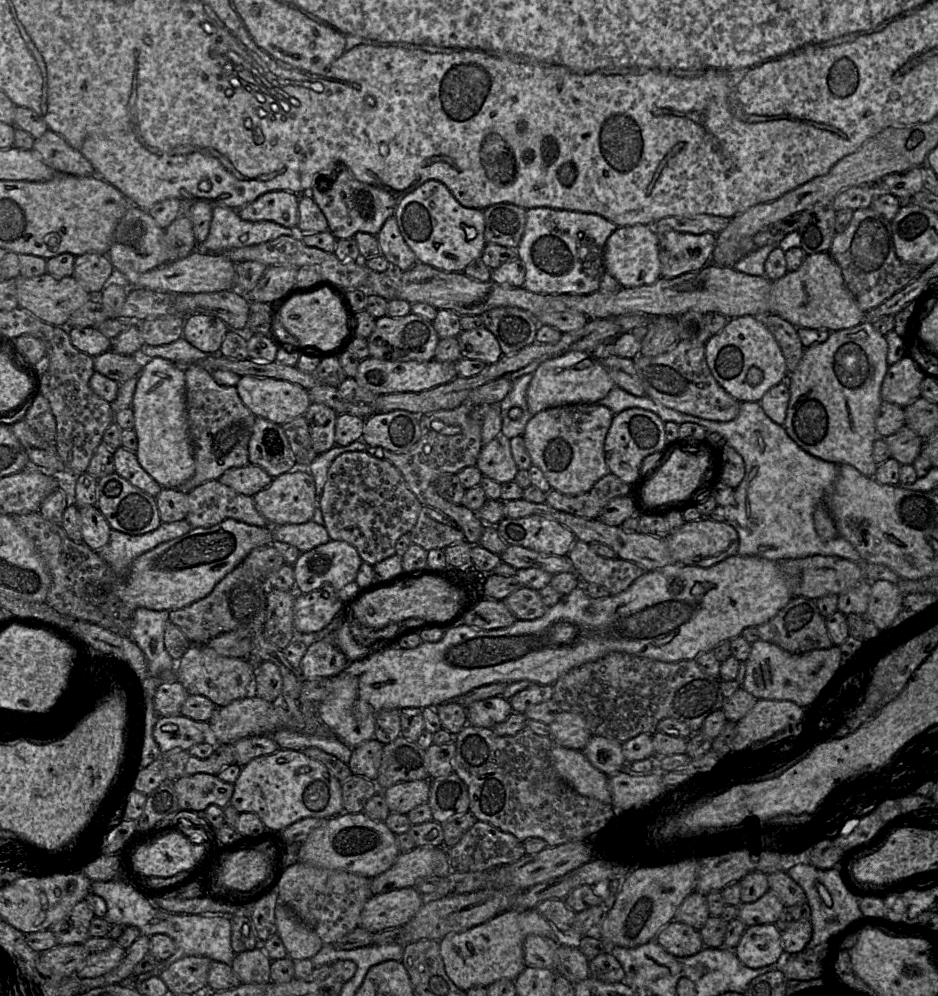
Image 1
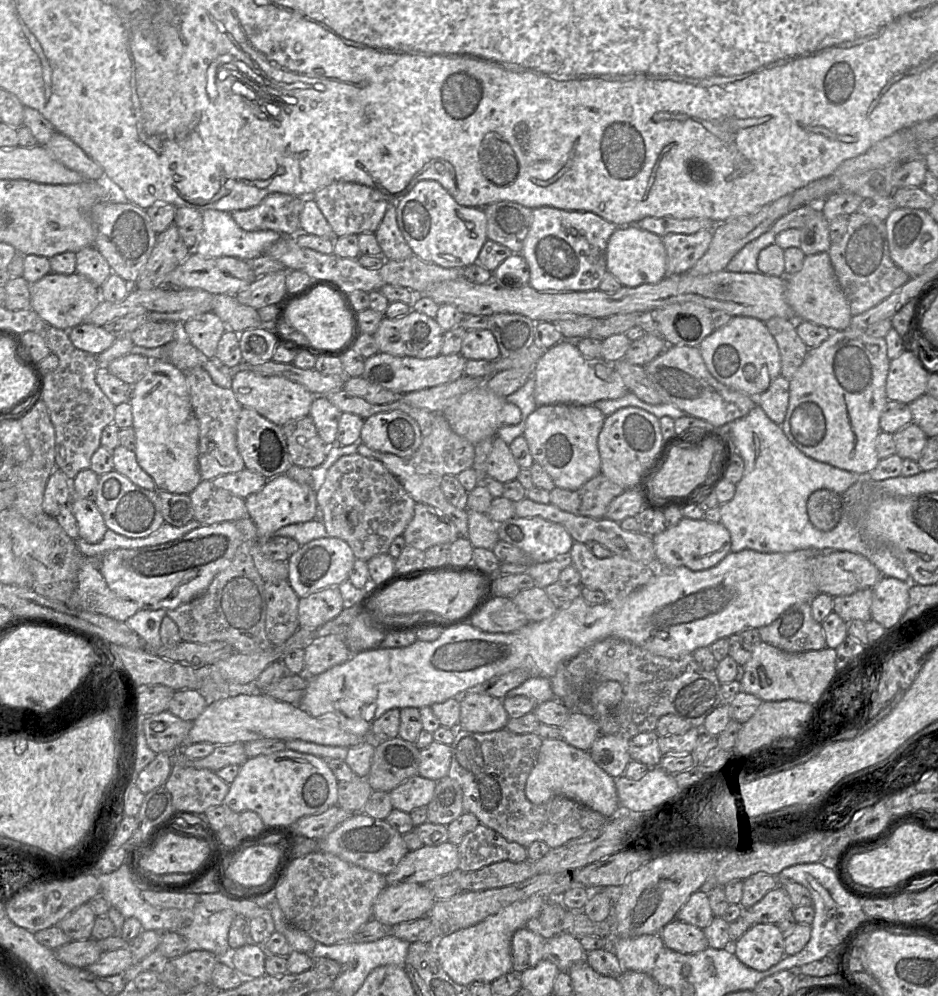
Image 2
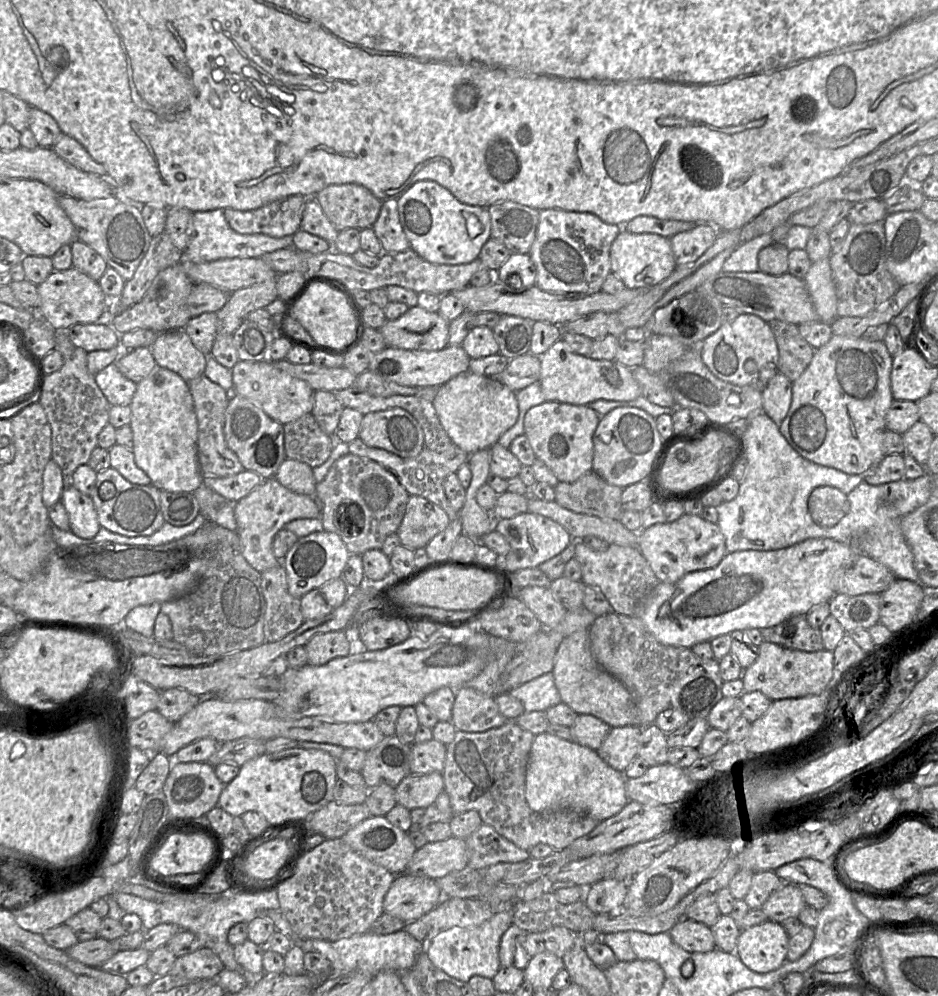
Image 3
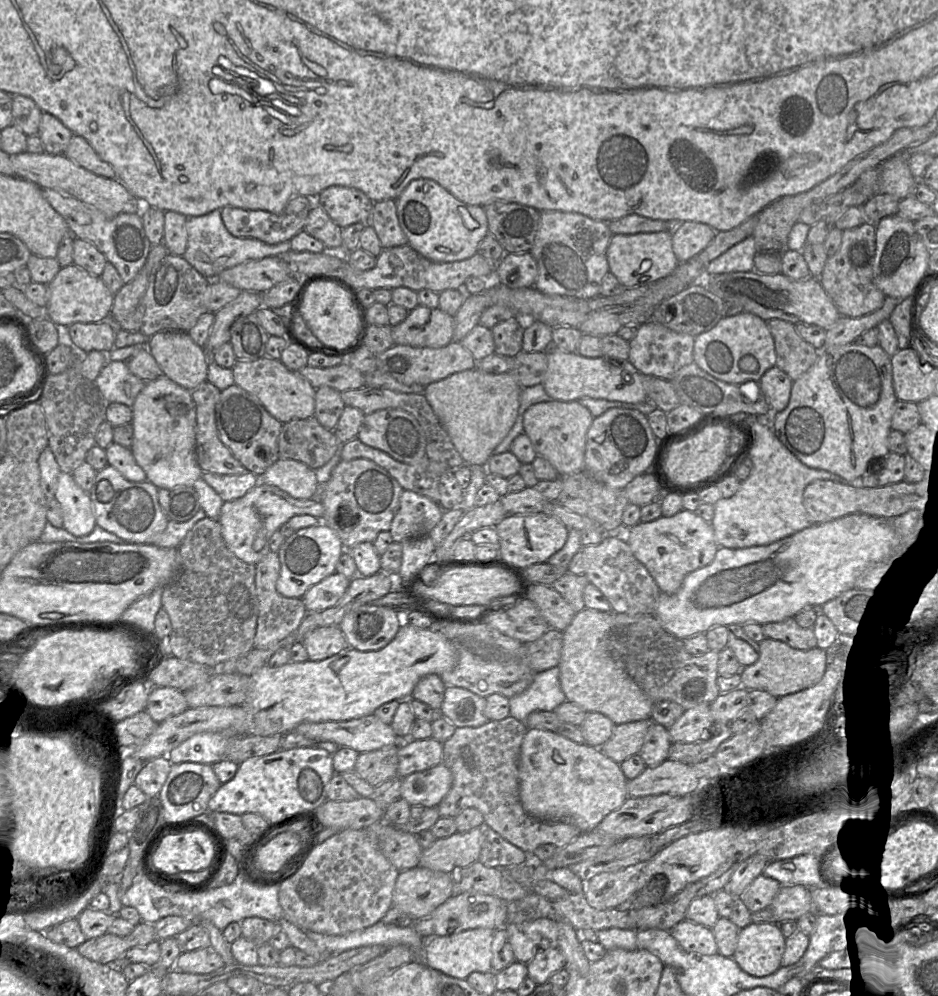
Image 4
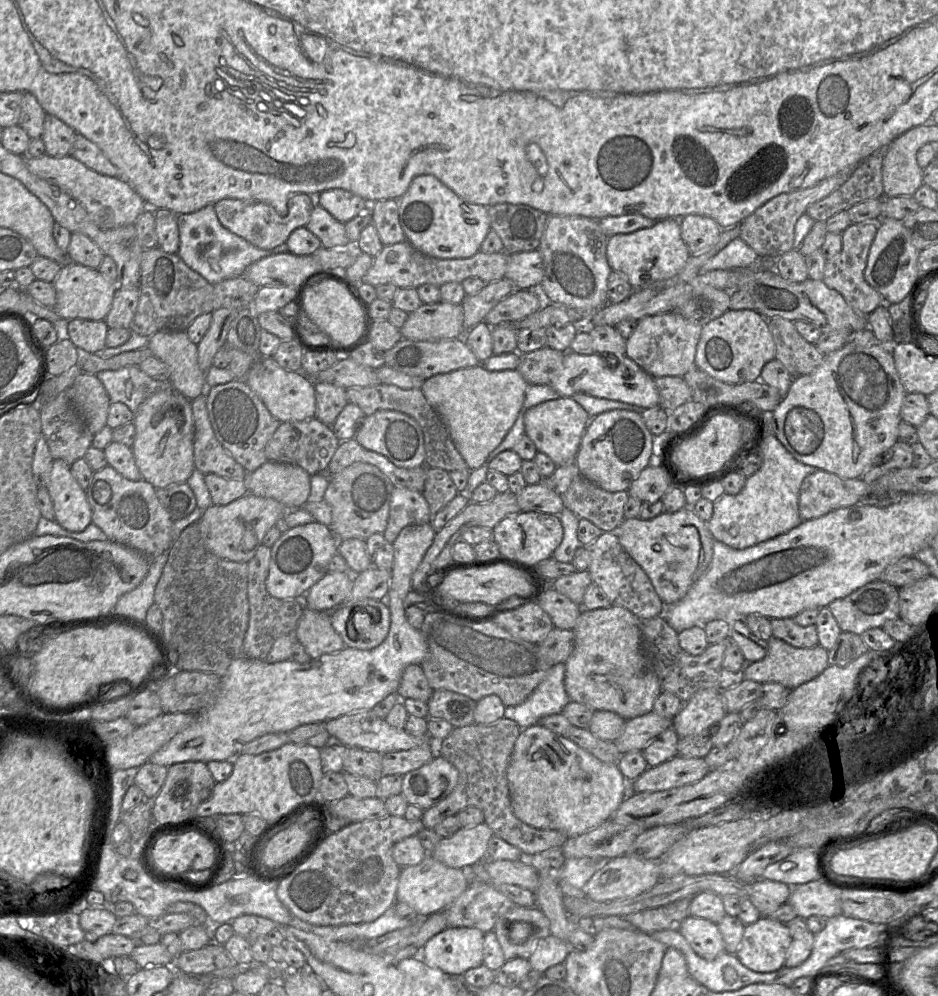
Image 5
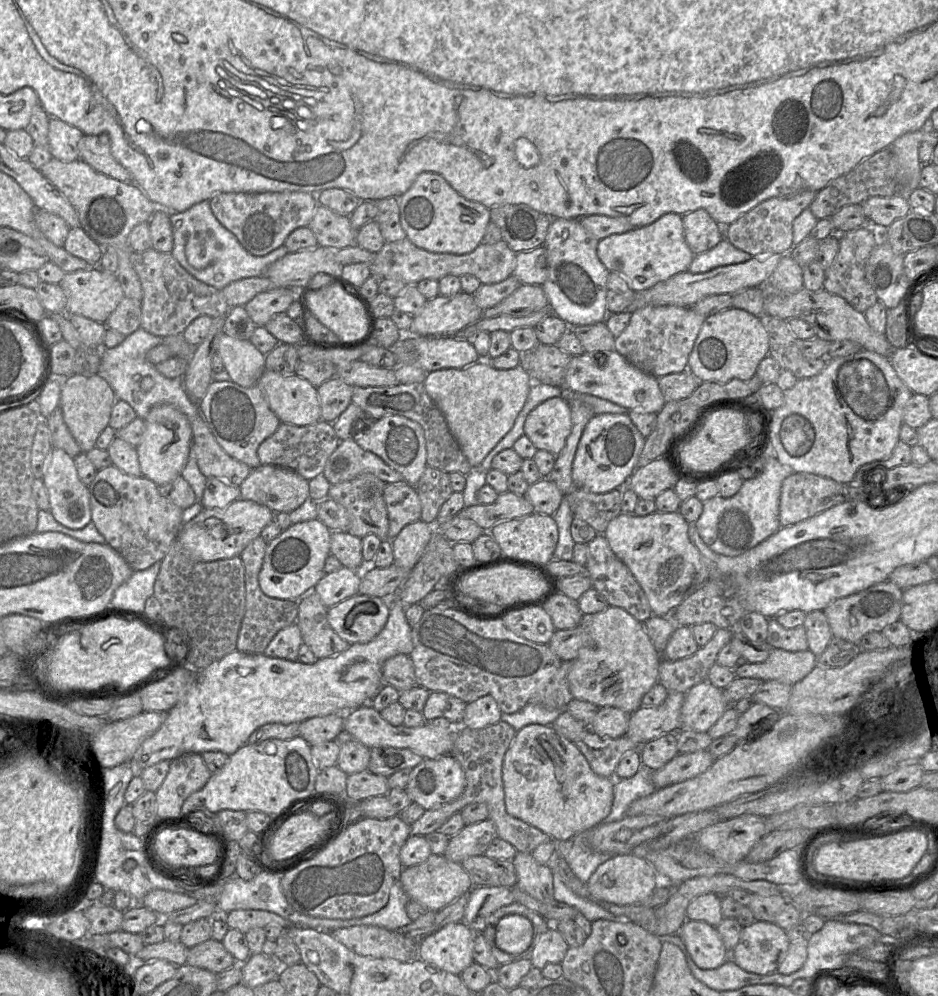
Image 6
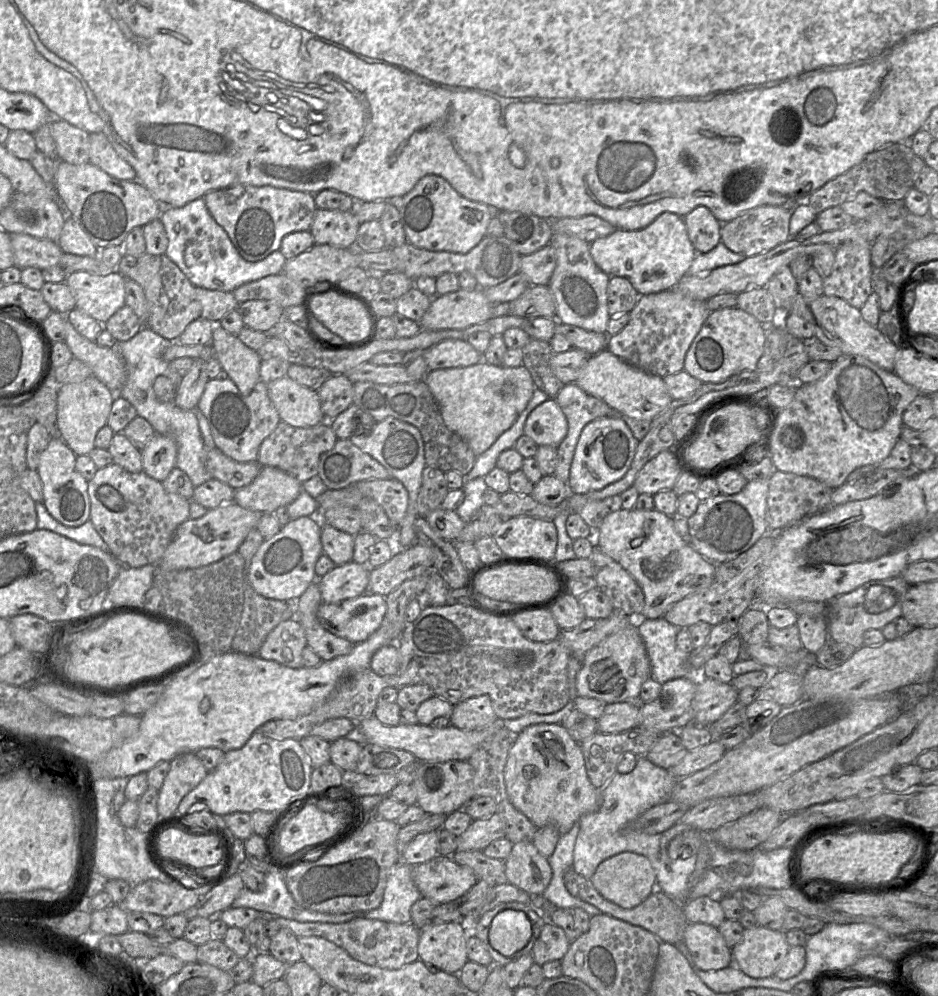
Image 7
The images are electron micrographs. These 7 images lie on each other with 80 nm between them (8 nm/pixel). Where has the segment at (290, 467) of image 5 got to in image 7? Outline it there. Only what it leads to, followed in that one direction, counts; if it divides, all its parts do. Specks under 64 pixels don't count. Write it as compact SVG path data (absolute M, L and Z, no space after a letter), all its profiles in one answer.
M263 466L249 485L235 490L233 502L248 510L274 513L277 508L292 503L302 489L302 483L292 475Z

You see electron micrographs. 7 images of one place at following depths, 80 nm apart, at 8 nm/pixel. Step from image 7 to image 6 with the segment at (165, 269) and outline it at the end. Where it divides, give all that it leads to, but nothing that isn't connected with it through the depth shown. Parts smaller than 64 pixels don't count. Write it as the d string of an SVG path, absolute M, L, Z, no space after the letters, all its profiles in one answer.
M154 249L133 252L131 265L142 285L141 325L145 331L164 338L182 334L189 324L199 316L224 317L230 306L221 290L197 280L171 255Z

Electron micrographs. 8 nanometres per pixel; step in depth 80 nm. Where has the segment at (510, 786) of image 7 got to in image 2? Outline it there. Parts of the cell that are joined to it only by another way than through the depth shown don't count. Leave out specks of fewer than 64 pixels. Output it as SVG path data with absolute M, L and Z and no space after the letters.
M542 739L536 763L525 784L525 795L533 804L563 795L605 817L612 816L620 807L615 779L594 762L589 751L578 749L563 739Z

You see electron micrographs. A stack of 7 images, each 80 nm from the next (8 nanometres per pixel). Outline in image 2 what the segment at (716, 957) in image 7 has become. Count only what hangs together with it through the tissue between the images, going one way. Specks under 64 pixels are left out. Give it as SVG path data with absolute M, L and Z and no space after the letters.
M676 918L666 924L659 935L668 948L684 954L701 952L708 947L703 929Z

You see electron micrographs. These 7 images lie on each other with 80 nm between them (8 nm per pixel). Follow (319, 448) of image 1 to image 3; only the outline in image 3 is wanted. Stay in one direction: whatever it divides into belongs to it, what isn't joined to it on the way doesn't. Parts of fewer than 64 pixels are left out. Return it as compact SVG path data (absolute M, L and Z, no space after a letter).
M323 390L314 392L311 414L327 435L334 437L343 408L333 392Z

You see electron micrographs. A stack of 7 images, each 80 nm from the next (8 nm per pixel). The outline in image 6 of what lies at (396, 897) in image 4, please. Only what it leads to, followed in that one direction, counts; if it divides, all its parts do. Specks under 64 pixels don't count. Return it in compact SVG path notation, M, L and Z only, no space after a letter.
M433 853L423 863L403 868L399 882L410 900L430 911L441 910L473 888L473 881L461 863Z

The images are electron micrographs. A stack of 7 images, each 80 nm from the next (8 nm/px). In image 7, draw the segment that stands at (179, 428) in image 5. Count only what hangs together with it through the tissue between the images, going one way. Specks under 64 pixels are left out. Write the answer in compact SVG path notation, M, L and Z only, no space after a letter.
M155 434L141 450L143 472L162 482L176 467L177 444L163 434Z

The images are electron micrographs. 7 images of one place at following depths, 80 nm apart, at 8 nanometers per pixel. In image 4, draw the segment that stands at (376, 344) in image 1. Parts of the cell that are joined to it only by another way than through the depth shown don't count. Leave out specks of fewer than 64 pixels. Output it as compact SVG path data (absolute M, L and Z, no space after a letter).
M418 305L407 318L391 328L396 345L440 348L454 340L454 317L440 308Z

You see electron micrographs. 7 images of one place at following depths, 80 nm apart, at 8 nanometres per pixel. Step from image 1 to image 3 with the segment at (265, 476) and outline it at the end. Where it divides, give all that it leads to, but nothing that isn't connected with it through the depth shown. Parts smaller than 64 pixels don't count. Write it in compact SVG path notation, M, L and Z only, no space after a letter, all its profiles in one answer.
M243 470L231 476L204 475L202 483L214 492L235 503L262 483L262 477L254 471Z

